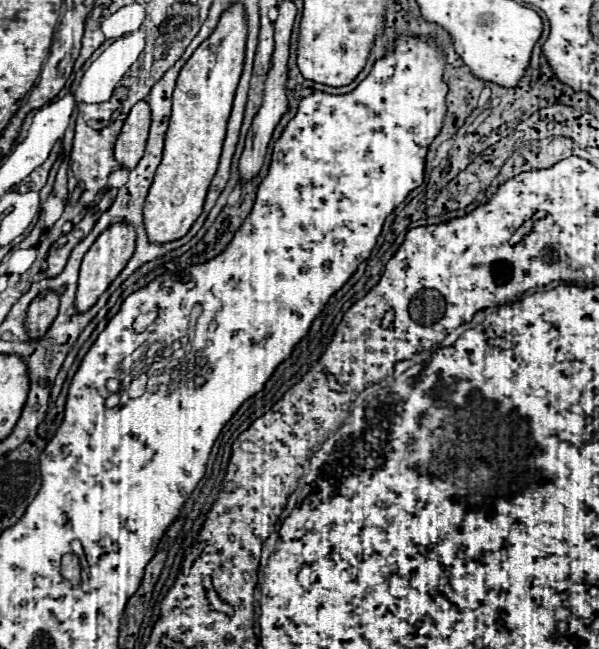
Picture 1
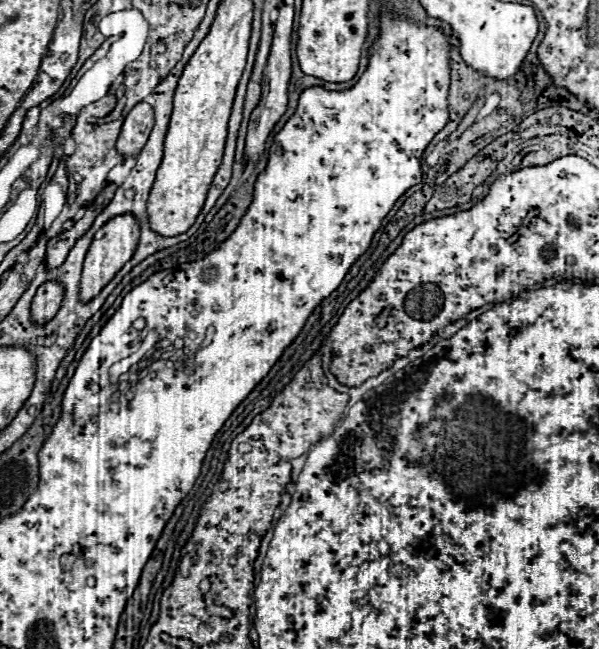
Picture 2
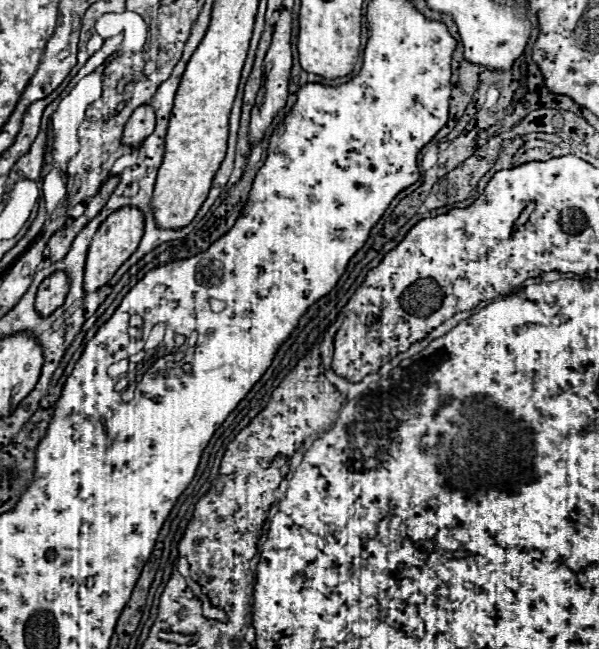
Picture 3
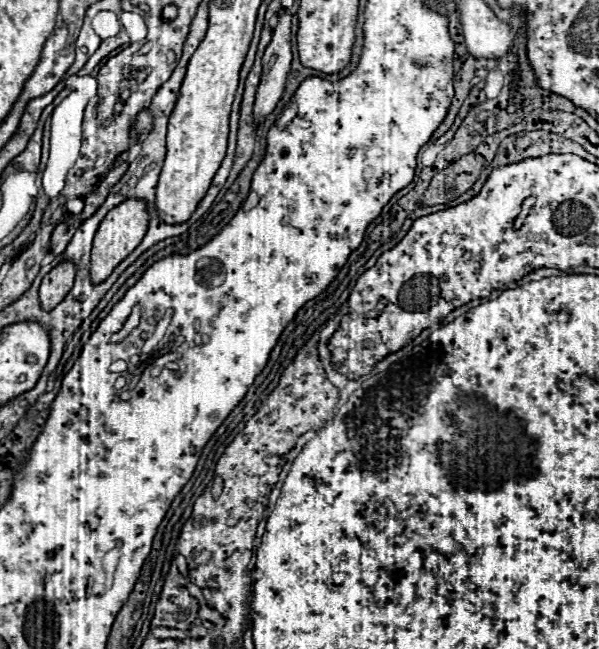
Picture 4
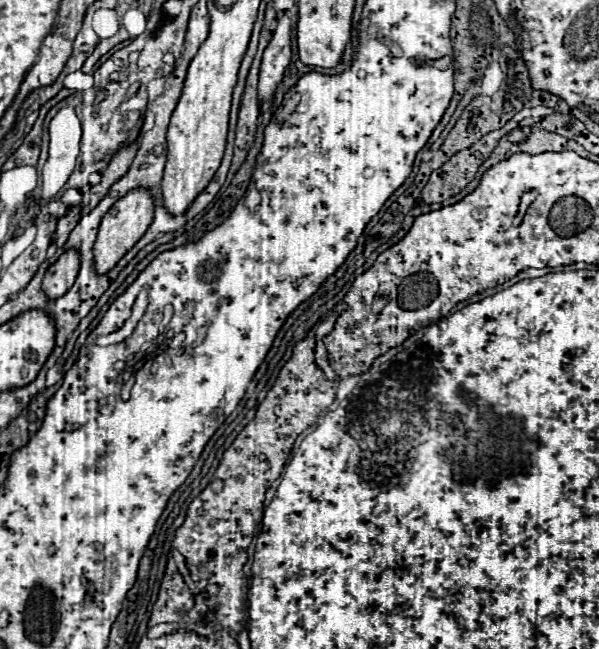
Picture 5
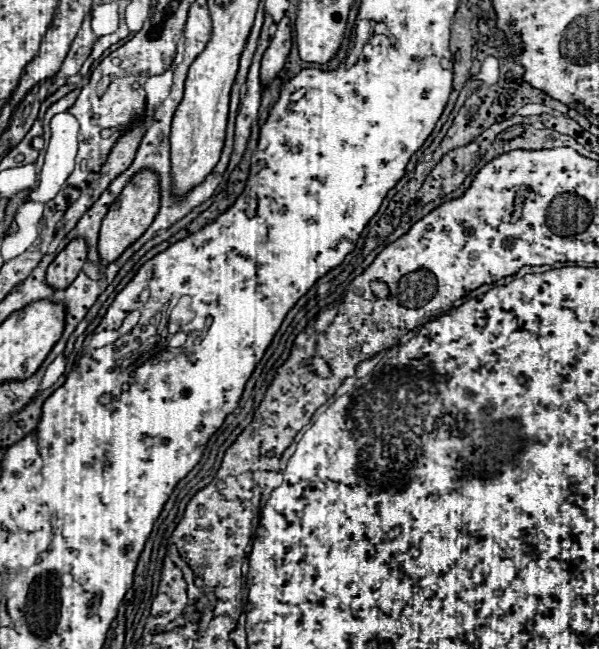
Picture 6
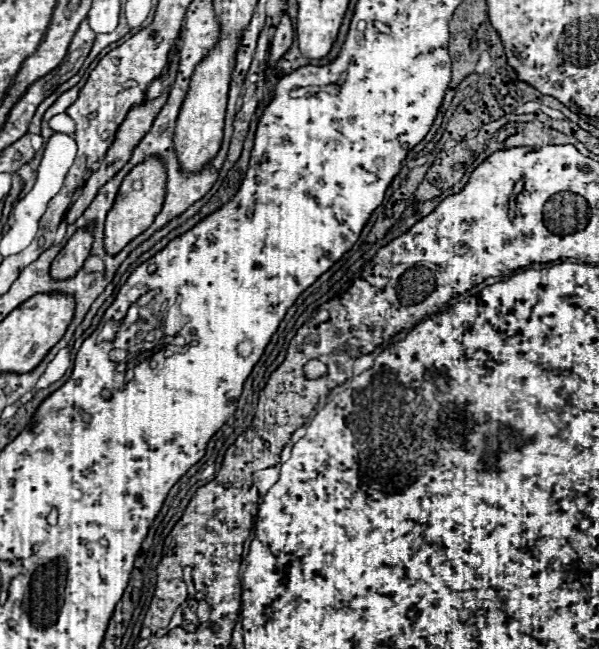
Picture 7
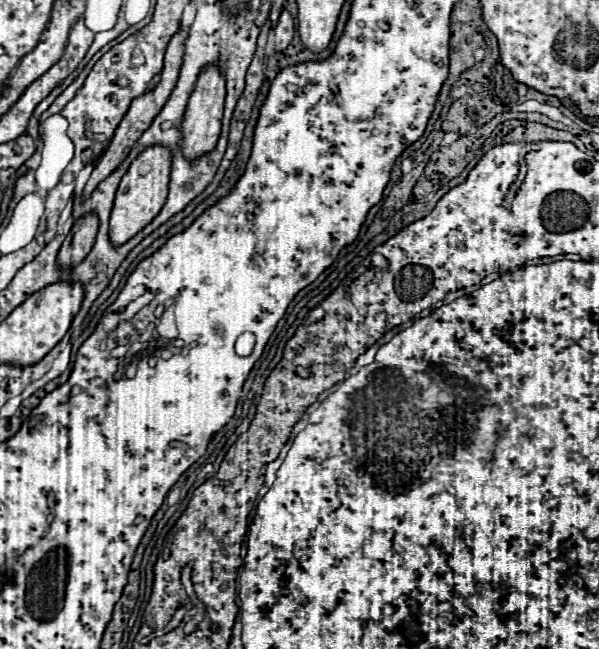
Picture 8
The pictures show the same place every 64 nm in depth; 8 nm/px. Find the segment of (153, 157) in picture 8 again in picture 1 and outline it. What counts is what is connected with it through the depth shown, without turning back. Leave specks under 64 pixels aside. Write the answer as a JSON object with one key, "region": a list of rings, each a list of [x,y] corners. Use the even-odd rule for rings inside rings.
{"region":[[[114,224],[98,236],[98,240],[90,246],[90,250],[86,252],[86,256],[82,260],[78,290],[76,290],[76,298],[74,298],[76,312],[88,312],[96,304],[98,296],[102,296],[102,292],[106,292],[106,288],[116,280],[118,272],[122,272],[122,268],[128,264],[130,256],[134,254],[134,244],[136,244],[136,234],[132,230],[132,226],[128,226],[128,224]]]}

